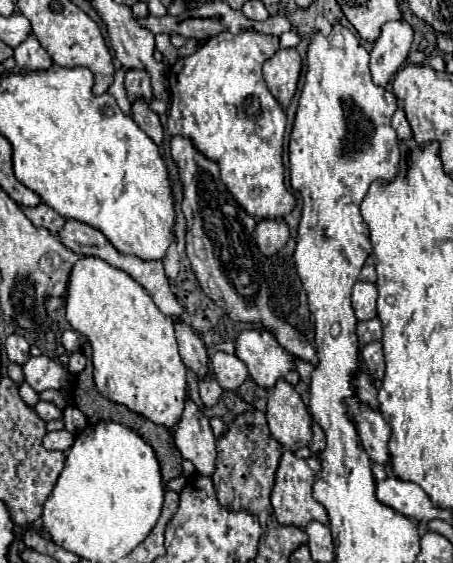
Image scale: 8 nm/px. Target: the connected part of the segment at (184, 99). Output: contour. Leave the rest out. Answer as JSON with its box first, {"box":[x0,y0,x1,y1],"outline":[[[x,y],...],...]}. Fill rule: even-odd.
{"box":[166,32,296,220],"outline":[[[222,32],[202,44],[192,56],[180,58],[170,70],[170,112],[166,130],[172,136],[190,136],[210,160],[220,166],[222,182],[238,200],[238,204],[256,220],[284,218],[296,206],[296,198],[286,190],[282,146],[286,130],[286,114],[278,100],[262,80],[262,64],[280,48],[276,36],[260,32],[230,34]]]}

